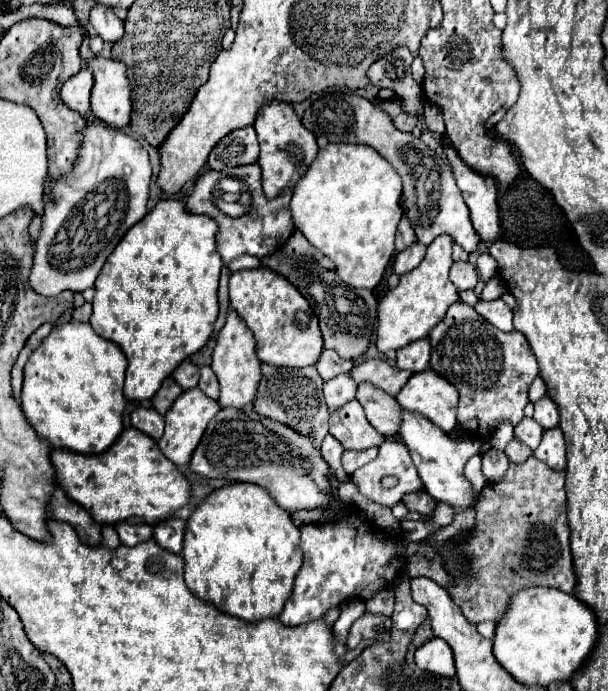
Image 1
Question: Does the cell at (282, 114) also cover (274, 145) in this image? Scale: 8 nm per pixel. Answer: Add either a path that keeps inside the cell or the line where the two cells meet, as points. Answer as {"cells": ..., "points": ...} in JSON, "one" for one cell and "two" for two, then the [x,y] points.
{"cells":"one","points":[[269,133]]}

